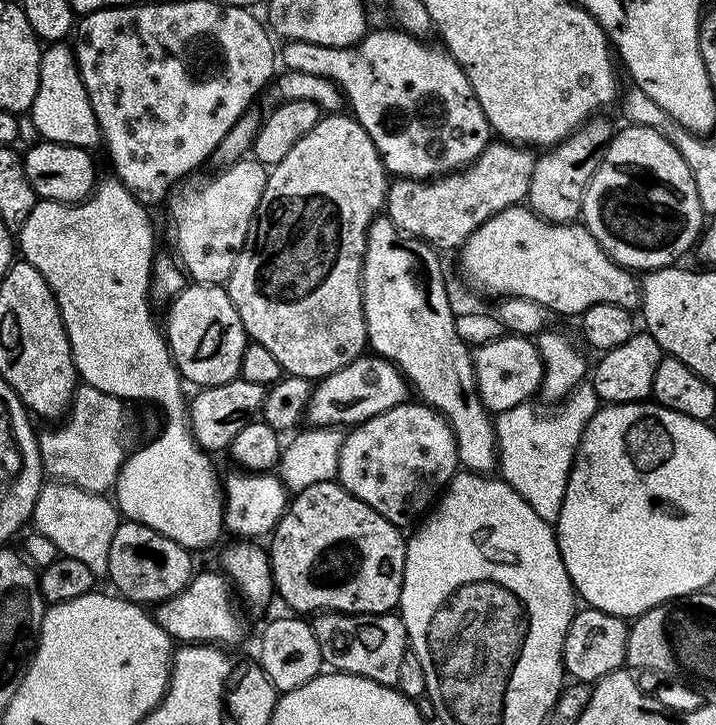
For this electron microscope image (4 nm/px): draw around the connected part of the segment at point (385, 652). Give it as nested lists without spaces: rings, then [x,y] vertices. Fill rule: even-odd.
[[[321,612],[311,617],[310,623],[314,638],[318,638],[318,650],[322,650],[322,658],[329,669],[351,676],[370,678],[379,684],[396,685],[402,654],[410,651],[406,626],[399,615],[392,612],[379,612],[373,616],[355,616],[349,612]]]

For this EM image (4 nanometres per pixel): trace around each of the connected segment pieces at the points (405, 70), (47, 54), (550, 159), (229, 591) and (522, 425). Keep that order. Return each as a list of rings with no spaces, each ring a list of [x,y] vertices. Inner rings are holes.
[[[389,27],[381,32],[369,31],[357,44],[345,48],[318,46],[314,42],[294,40],[285,43],[284,49],[279,49],[278,56],[289,72],[330,78],[339,86],[351,115],[356,117],[366,134],[370,134],[370,142],[374,142],[380,161],[384,163],[384,171],[393,177],[430,180],[467,168],[488,147],[490,129],[486,114],[466,74],[443,47],[431,48],[431,43],[416,40],[404,31]]]
[[[54,42],[41,51],[38,92],[32,103],[30,115],[41,139],[89,150],[95,149],[94,146],[101,143],[100,128],[71,45]]]
[[[589,122],[577,128],[568,139],[536,156],[527,203],[531,211],[551,224],[570,224],[581,215],[586,186],[614,135],[610,125],[596,123]]]
[[[197,571],[178,594],[155,605],[154,619],[173,641],[185,644],[215,644],[232,646],[244,636],[244,620],[232,605],[234,592],[227,576],[216,572]]]
[[[590,382],[577,384],[575,390],[563,400],[553,403],[548,408],[535,408],[535,403],[519,404],[510,410],[499,413],[495,417],[496,450],[498,453],[498,472],[502,479],[512,487],[526,502],[530,502],[530,510],[538,514],[538,518],[554,522],[559,518],[562,502],[566,498],[566,486],[572,464],[576,460],[576,451],[580,449],[580,439],[584,428],[594,418],[596,411],[602,407],[602,401],[597,396]]]

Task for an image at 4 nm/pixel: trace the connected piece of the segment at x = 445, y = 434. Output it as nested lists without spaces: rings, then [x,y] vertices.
[[[423,402],[412,403],[399,404],[370,418],[364,424],[355,425],[349,431],[352,433],[344,436],[336,467],[336,480],[347,492],[366,502],[366,506],[378,510],[382,518],[397,526],[405,526],[411,520],[419,521],[451,484],[452,477],[458,471],[456,436],[452,427],[435,408],[430,408]]]

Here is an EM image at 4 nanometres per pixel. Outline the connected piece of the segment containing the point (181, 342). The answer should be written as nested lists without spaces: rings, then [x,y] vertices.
[[[189,283],[171,299],[167,308],[168,348],[177,370],[189,385],[196,384],[197,389],[222,386],[240,376],[243,354],[250,341],[238,310],[234,310],[234,302],[230,302],[227,287]]]

